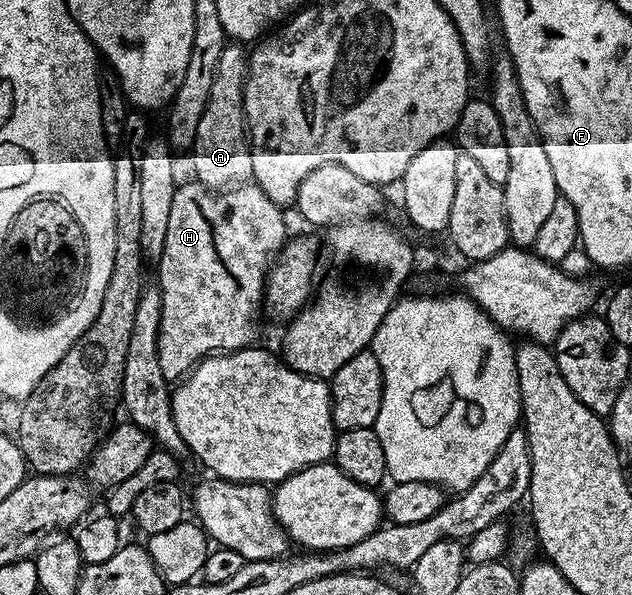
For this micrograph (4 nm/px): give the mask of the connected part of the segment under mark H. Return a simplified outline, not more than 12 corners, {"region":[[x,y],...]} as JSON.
{"region":[[174,194],[158,258],[170,382],[257,343],[281,205]]}

